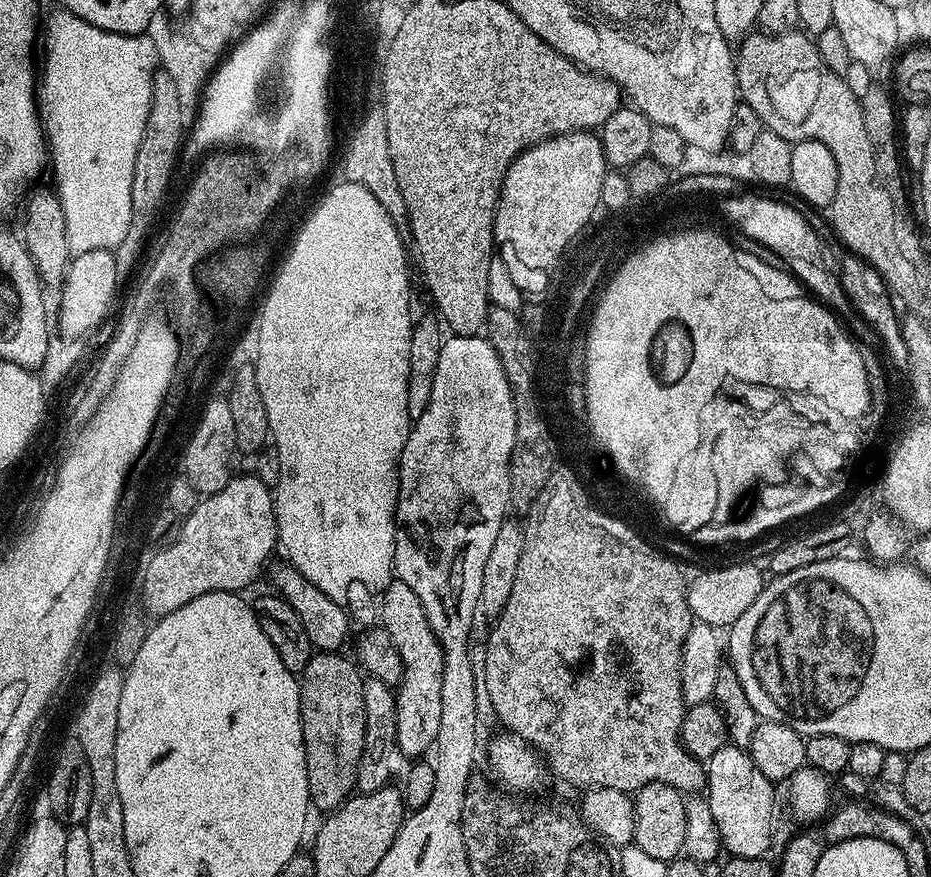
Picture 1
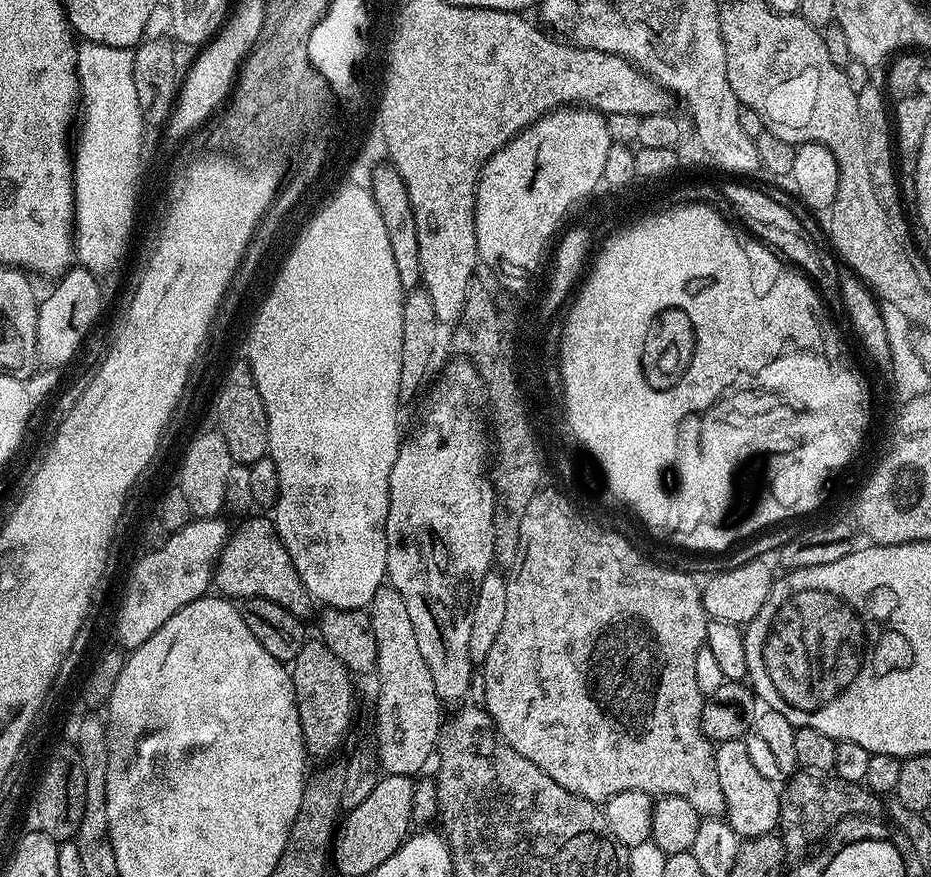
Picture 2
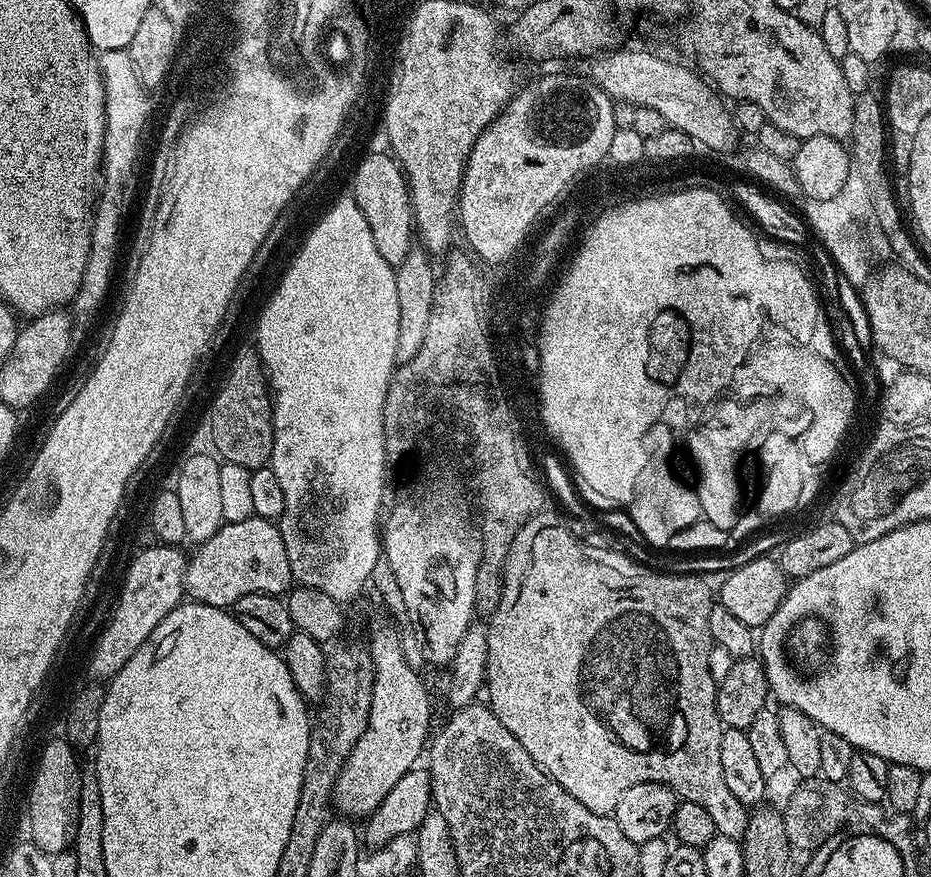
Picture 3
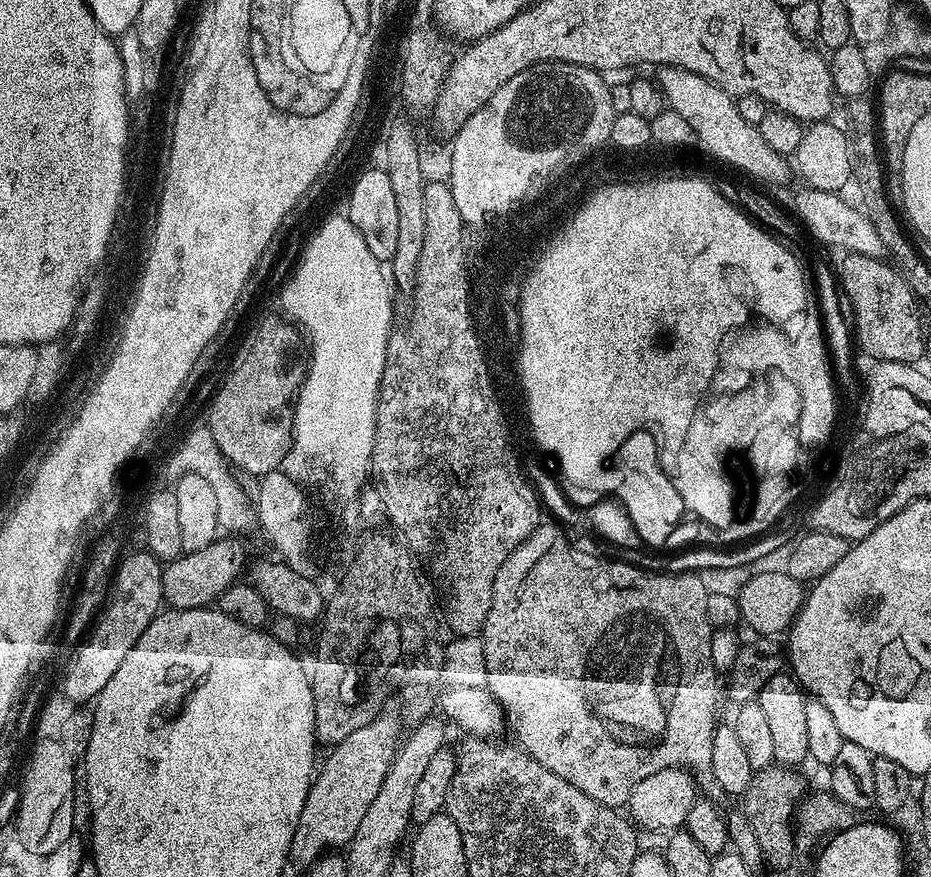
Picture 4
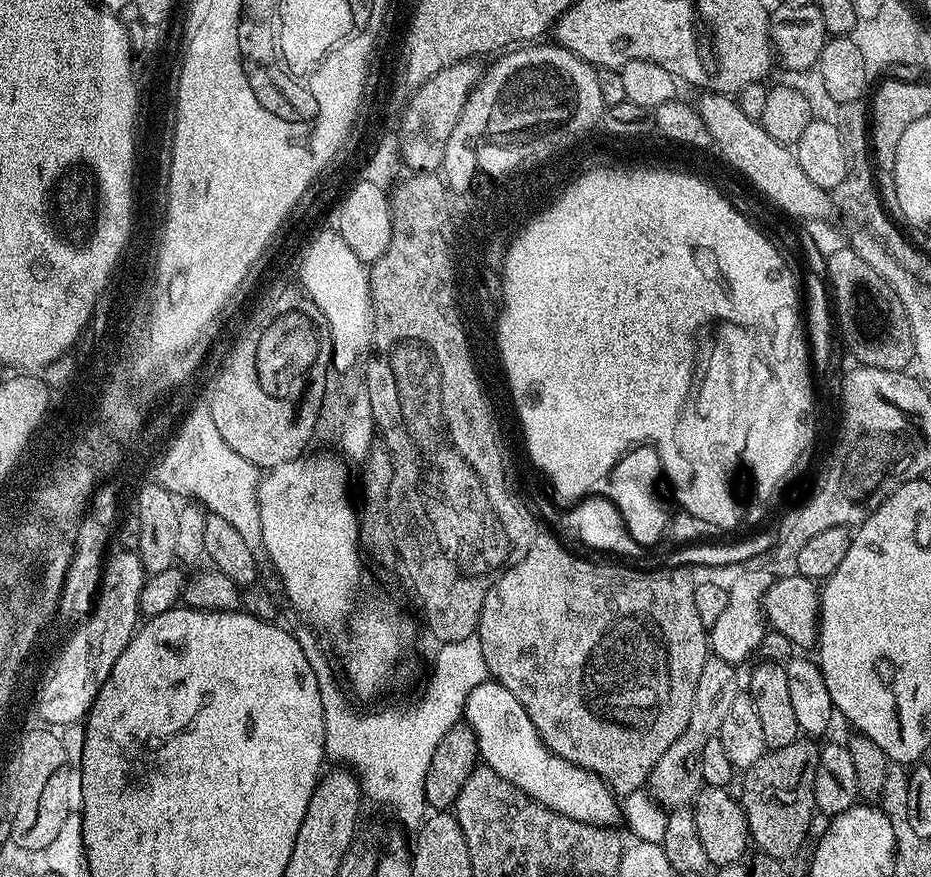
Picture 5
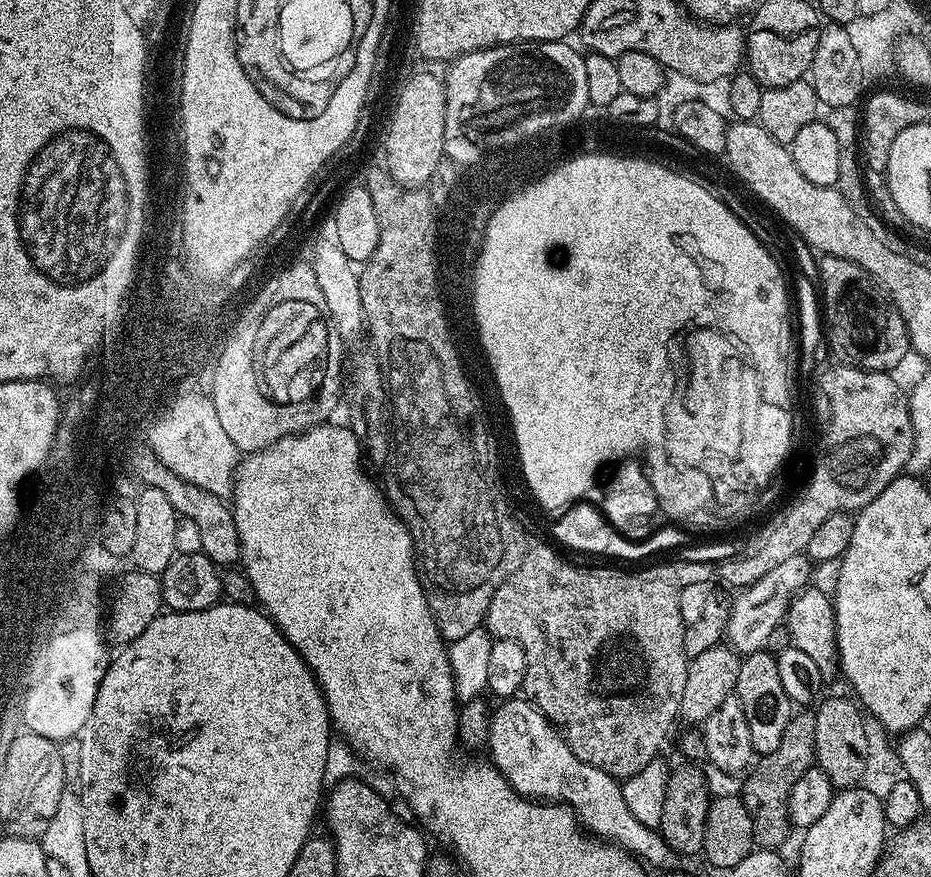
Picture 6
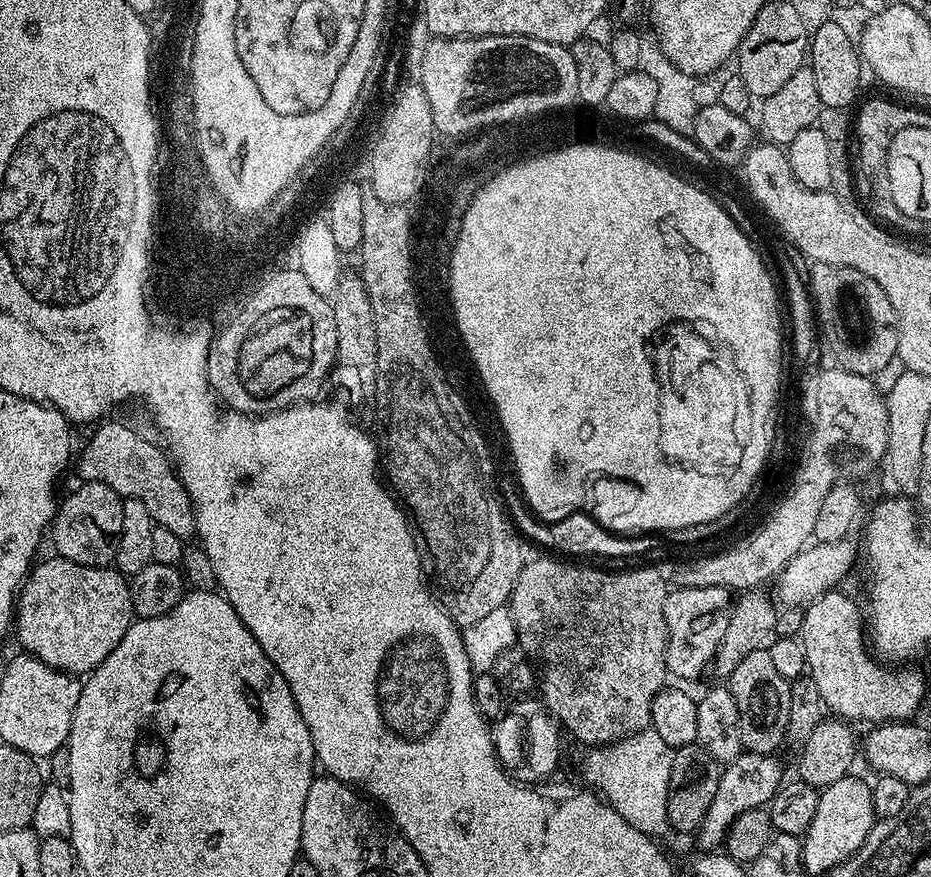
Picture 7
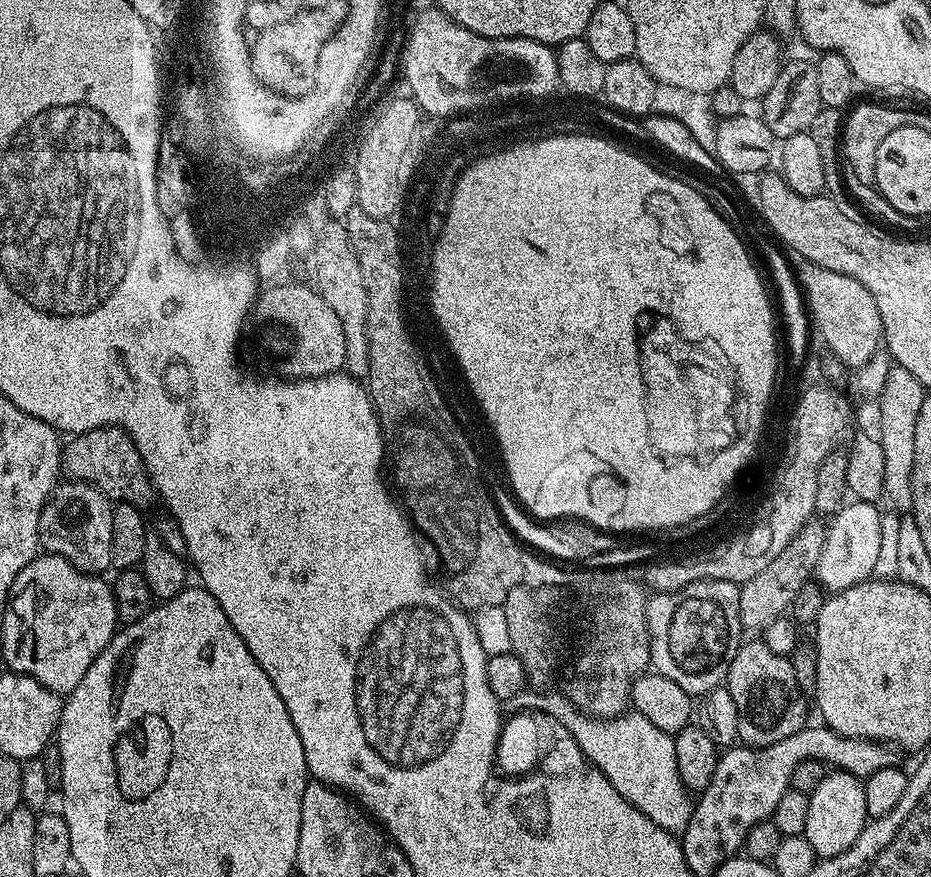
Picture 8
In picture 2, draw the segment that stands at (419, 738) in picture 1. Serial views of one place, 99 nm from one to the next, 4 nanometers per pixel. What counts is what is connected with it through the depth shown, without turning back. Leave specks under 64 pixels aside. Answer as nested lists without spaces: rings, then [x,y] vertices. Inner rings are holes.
[[[381,586],[374,594],[367,614],[370,626],[374,626],[374,642],[378,642],[374,673],[375,679],[380,679],[380,685],[376,688],[376,758],[379,767],[389,776],[402,774],[415,777],[427,769],[424,767],[428,759],[431,756],[433,759],[437,751],[442,727],[442,705],[434,690],[434,678],[430,678],[430,666],[426,666],[426,658],[422,658],[422,650],[418,650],[418,637],[414,635],[414,625],[410,623],[410,613],[406,611],[406,602],[402,602],[402,594],[398,594],[394,587]]]

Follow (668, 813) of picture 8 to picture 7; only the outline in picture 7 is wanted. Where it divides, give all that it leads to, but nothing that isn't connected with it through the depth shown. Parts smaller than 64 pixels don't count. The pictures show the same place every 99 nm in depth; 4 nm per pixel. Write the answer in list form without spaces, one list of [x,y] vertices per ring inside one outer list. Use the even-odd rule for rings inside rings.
[[[651,726],[643,728],[613,744],[593,747],[584,760],[584,780],[588,783],[584,784],[595,789],[634,830],[661,838],[672,832],[672,823],[668,821],[668,791],[673,751]]]

